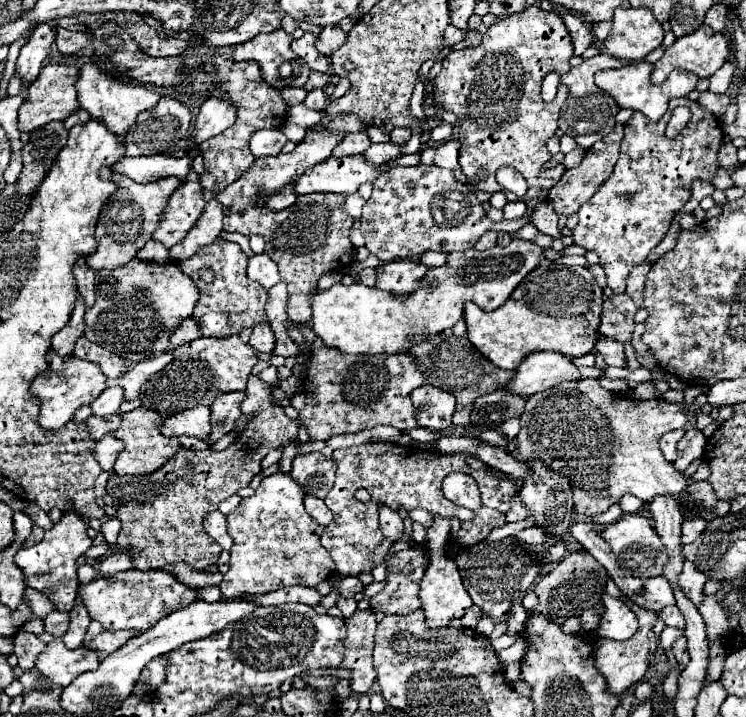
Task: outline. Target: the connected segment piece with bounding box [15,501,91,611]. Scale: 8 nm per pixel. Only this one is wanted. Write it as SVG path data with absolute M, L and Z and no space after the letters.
M67 501L67 509L63 511L61 519L45 531L43 541L35 543L33 547L19 551L15 555L17 565L23 569L25 581L29 587L43 591L55 605L57 611L71 611L73 601L79 589L77 581L77 559L91 547L91 539L87 537L87 521L73 509L73 503Z

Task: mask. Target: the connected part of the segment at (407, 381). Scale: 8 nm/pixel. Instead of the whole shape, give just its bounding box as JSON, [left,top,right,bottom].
[297,339,425,441]

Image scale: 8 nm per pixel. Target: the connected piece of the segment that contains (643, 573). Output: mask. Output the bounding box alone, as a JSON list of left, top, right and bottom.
[601,515,667,579]

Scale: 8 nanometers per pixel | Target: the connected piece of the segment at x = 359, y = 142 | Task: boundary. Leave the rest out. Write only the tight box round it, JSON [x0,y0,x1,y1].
[331,133,371,157]

